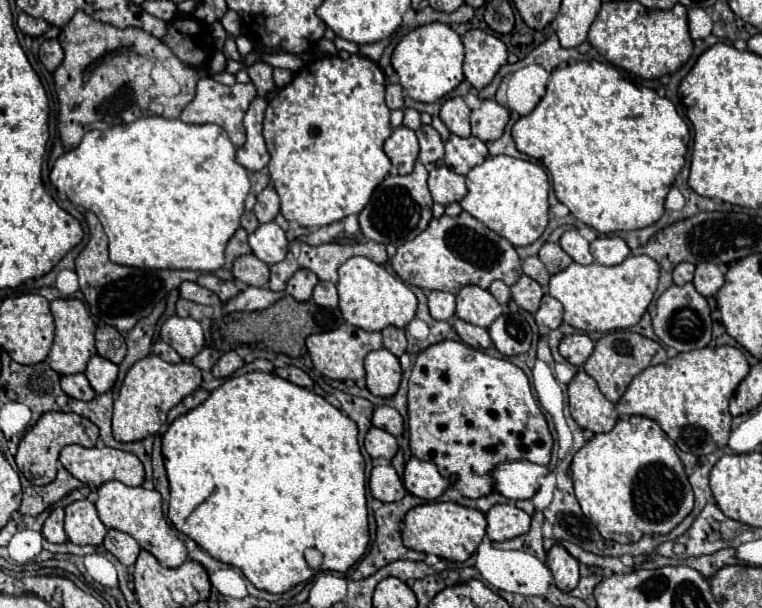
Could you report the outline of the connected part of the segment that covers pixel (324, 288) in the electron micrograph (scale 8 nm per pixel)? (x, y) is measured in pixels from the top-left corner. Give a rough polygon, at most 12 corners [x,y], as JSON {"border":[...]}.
{"border":[[319,282],[313,302],[325,308],[337,308],[337,286]]}

